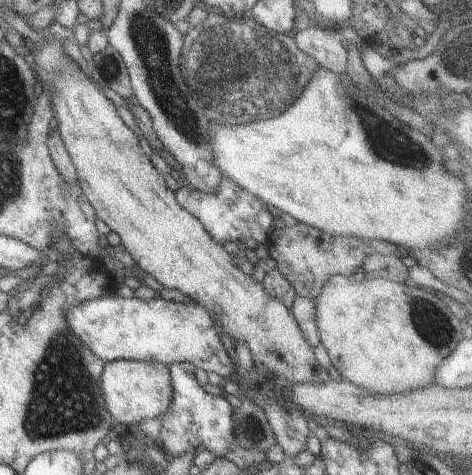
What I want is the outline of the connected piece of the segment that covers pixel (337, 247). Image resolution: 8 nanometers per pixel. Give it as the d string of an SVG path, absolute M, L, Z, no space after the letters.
M306 223L276 228L267 244L270 256L276 260L280 274L292 284L297 296L309 299L316 298L322 286L332 276L352 277L364 264L364 260L372 254L396 255L401 258L406 254L398 246L383 240L331 235Z

